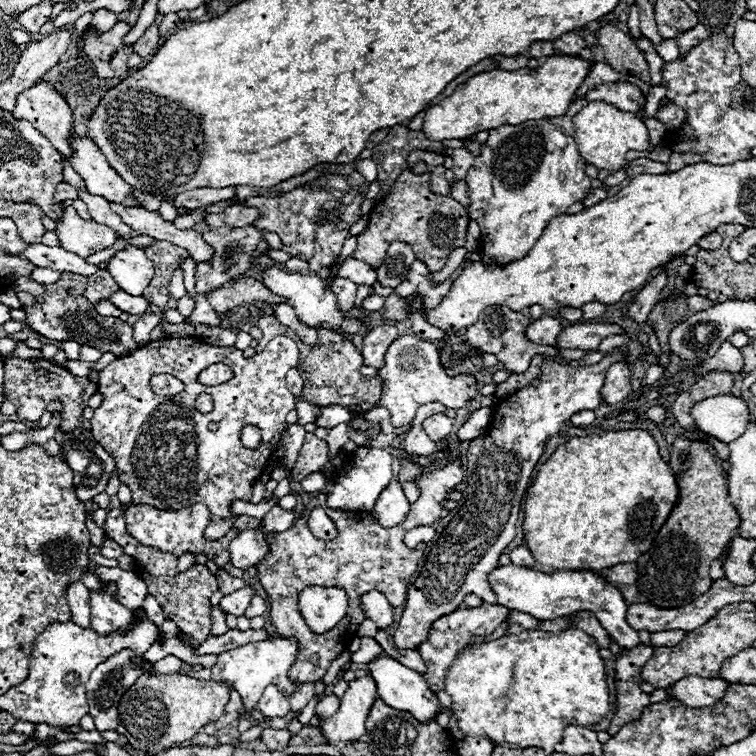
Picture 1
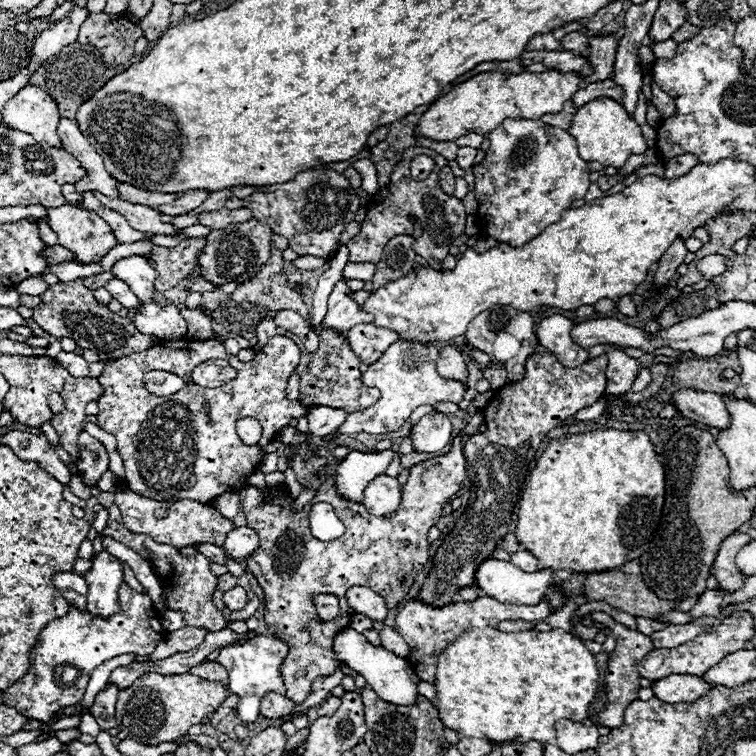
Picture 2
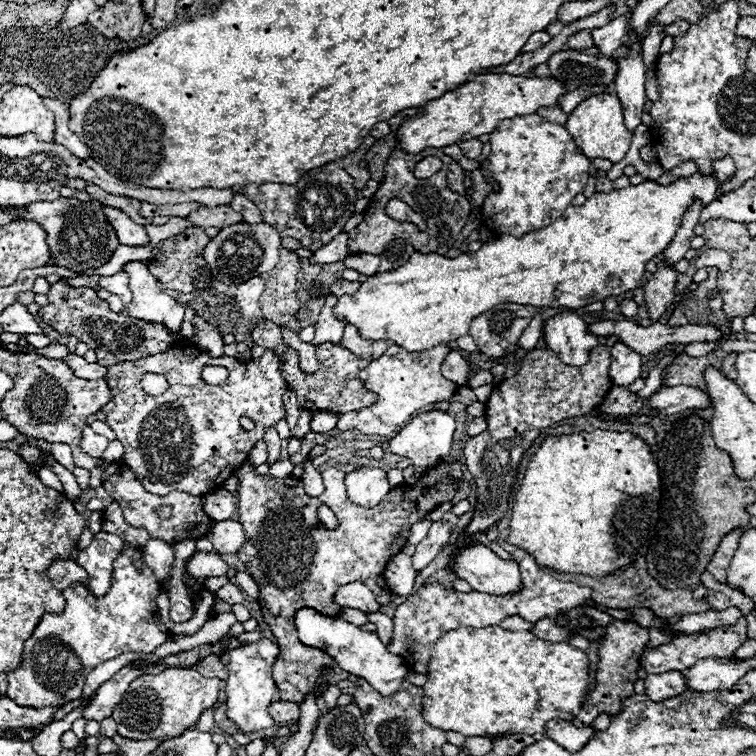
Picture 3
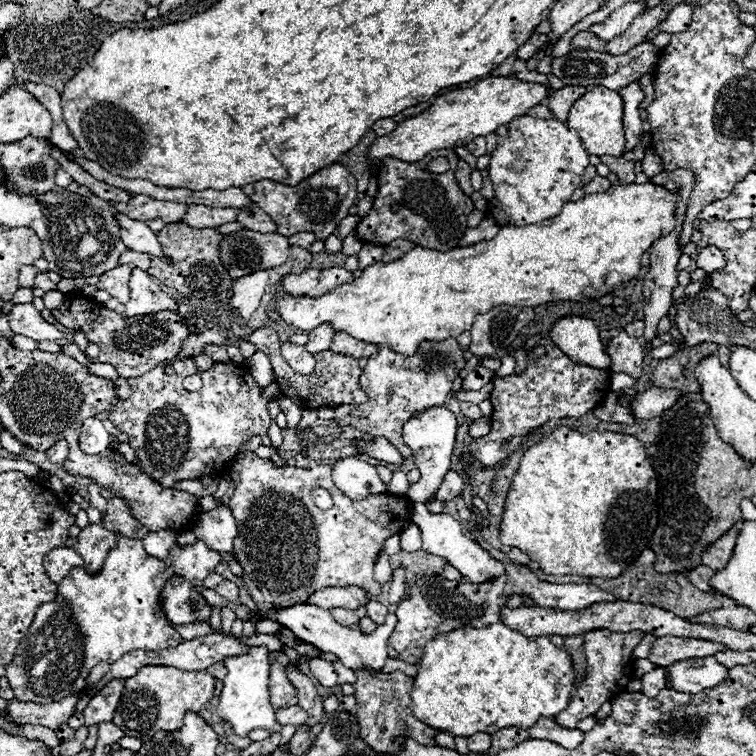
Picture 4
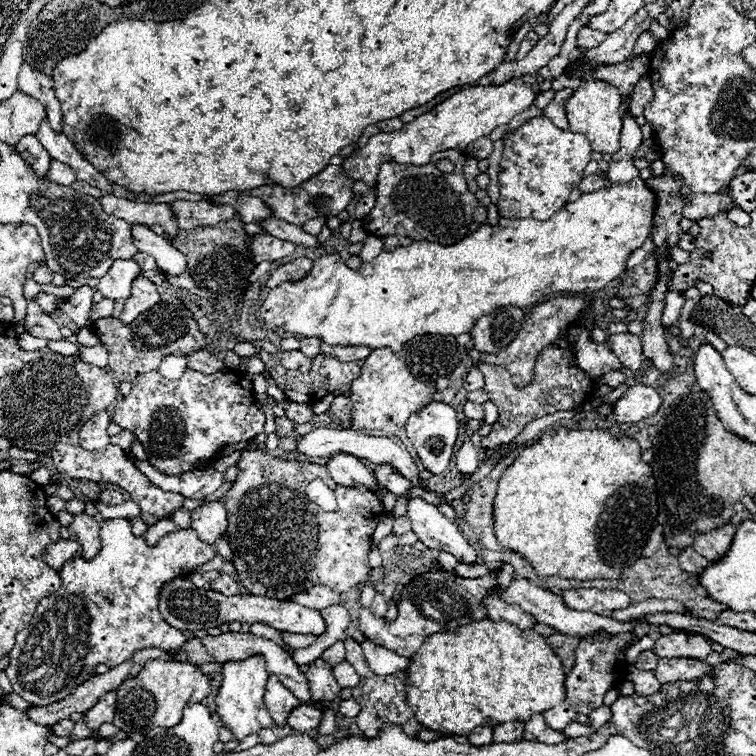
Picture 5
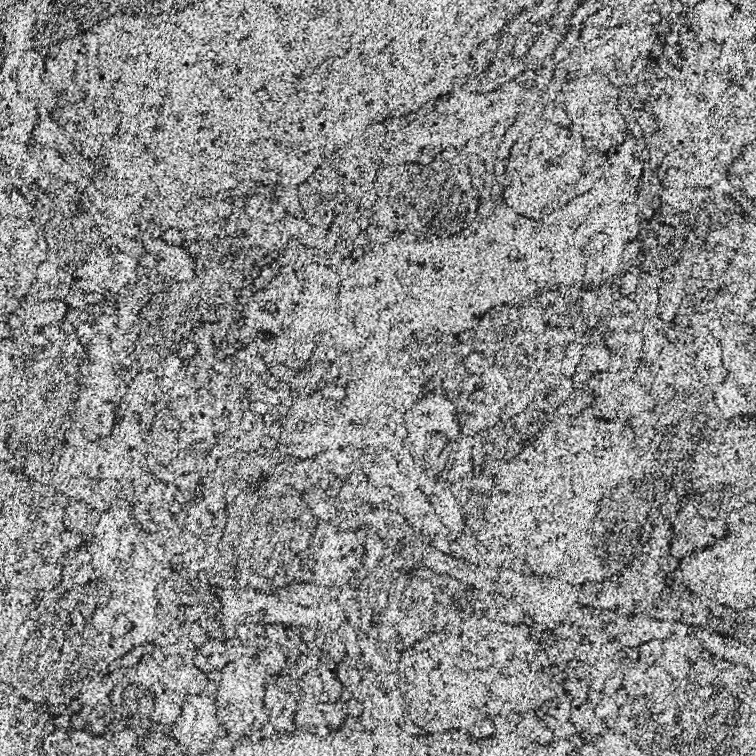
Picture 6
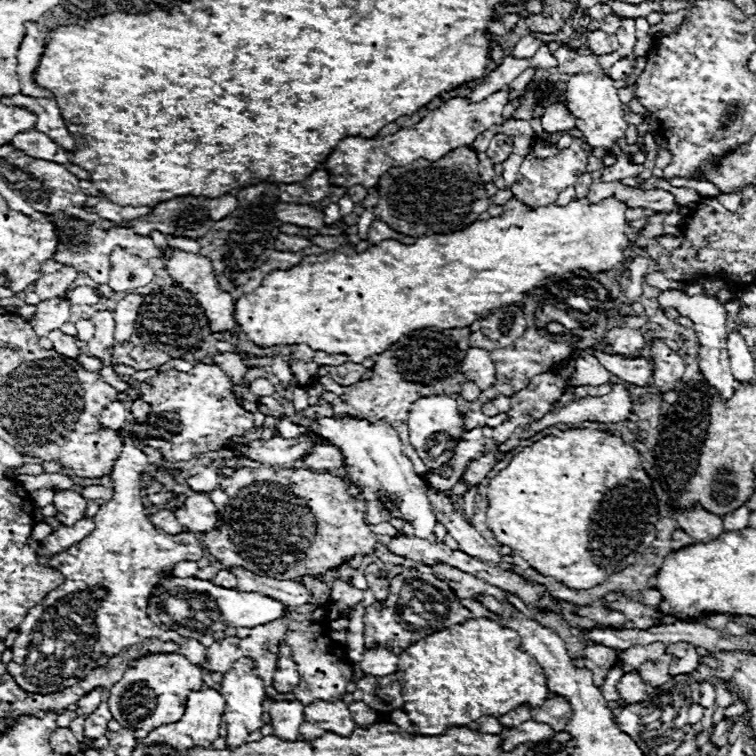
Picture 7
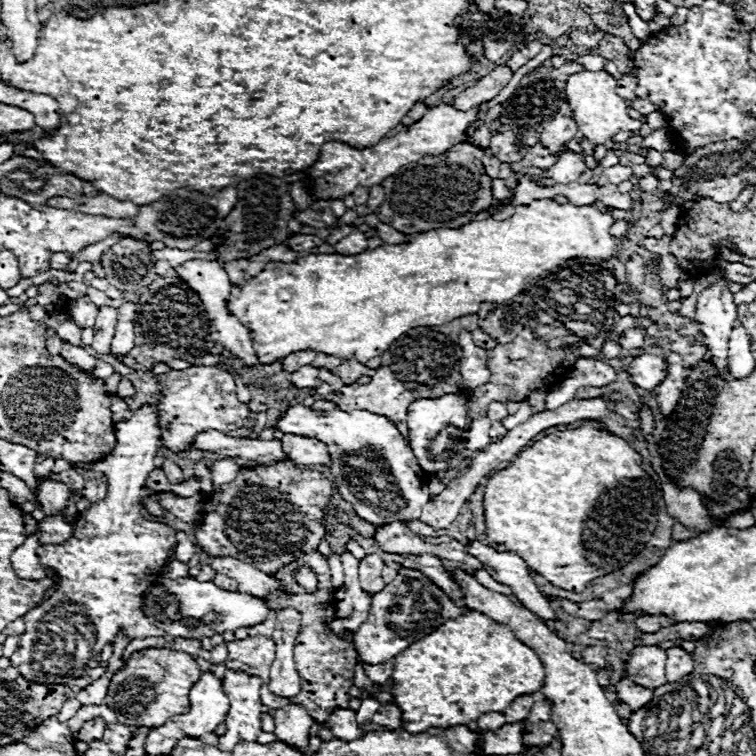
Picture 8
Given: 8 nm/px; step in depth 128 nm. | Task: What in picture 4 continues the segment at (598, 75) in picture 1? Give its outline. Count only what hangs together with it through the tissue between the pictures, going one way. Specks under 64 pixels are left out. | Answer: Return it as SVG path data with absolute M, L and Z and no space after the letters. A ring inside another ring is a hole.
M628 2L626 6L622 6L616 12L612 12L602 24L594 24L588 30L596 32L596 36L600 36L600 40L610 42L612 38L620 36L632 24L632 20L644 10L644 4L646 2L638 2L638 4L636 2Z

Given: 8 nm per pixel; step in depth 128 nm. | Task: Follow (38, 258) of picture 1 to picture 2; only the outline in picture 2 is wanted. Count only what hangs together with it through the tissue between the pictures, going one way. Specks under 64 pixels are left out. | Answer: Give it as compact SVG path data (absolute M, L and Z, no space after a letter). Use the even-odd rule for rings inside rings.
M58 244L44 248L40 254L46 258L48 266L56 266L56 264L62 264L62 262L76 262L74 254L72 254L68 248L58 246Z

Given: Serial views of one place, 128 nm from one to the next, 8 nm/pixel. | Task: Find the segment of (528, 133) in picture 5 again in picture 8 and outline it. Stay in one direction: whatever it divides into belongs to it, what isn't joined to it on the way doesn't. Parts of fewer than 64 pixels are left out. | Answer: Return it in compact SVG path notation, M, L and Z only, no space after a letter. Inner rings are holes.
M562 152L556 160L554 166L546 168L546 178L540 178L538 180L538 186L544 188L544 186L554 186L554 184L570 184L570 182L576 182L578 176L586 170L586 164L584 164L584 154L578 154L578 152Z

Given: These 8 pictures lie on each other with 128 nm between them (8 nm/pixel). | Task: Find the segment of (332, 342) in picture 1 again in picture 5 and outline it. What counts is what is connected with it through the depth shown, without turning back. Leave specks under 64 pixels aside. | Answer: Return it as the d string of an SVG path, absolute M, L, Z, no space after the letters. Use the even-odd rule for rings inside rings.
M254 340L252 342L254 348L258 350L258 356L260 360L264 362L268 374L274 378L274 382L278 384L278 388L284 392L286 400L290 402L302 402L302 404L316 404L320 402L326 394L332 394L334 390L342 390L344 396L350 396L350 386L352 386L352 380L360 376L360 366L356 362L340 362L332 356L324 356L324 354L318 354L314 356L314 362L312 362L312 370L308 372L296 372L296 370L286 370L278 356L276 356L276 346L270 342L270 340Z

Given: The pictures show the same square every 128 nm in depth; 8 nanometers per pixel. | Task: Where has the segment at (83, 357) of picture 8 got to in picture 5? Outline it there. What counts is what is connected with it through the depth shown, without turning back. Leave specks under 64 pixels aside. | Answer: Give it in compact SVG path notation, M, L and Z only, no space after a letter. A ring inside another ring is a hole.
M28 300L26 308L26 320L24 324L12 324L18 334L30 334L34 338L44 338L44 340L62 340L60 326L40 310L40 306L34 300Z

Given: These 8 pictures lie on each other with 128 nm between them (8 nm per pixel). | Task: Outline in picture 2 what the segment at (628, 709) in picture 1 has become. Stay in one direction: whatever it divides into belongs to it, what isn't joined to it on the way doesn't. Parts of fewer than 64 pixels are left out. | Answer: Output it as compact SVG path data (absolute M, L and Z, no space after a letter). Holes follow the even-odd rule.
M596 612L596 614L590 614L592 620L608 626L616 638L616 648L614 652L608 654L608 672L606 672L606 696L608 696L608 704L606 708L598 714L598 720L596 724L598 726L606 726L606 728L620 728L622 726L622 718L624 718L624 710L634 702L638 700L638 690L640 690L640 674L638 674L638 664L640 660L644 660L644 656L648 652L654 650L654 644L652 640L642 634L642 632L634 632L626 626L622 626L620 622L614 622L608 614L604 612Z

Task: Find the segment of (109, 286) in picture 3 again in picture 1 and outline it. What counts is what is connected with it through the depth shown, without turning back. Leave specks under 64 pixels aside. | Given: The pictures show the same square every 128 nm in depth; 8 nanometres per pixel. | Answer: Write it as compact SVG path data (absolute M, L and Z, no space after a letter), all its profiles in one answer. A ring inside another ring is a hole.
M118 290L116 294L112 294L110 300L112 300L112 304L118 310L122 310L126 314L138 314L138 316L142 316L150 308L150 304L148 304L146 298L142 298L142 296L130 296L124 290Z

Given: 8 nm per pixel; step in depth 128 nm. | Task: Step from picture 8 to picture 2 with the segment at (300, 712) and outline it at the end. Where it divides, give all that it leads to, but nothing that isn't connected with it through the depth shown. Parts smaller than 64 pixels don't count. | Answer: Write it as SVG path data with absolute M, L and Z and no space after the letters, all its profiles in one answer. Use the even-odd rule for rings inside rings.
M462 434L454 436L452 450L448 454L424 460L410 470L408 482L402 486L402 508L392 516L372 516L362 504L340 498L336 494L334 476L326 478L316 494L316 500L326 500L346 526L346 532L330 542L322 542L310 534L310 506L306 506L302 512L292 512L292 496L288 494L286 486L266 488L264 492L248 486L244 488L244 492L240 492L240 502L248 526L256 530L260 538L260 548L246 560L246 566L264 590L264 622L276 636L280 636L280 640L288 640L288 660L282 664L280 672L284 676L286 696L292 702L304 702L310 694L312 680L318 676L330 676L340 666L332 642L336 638L336 632L340 634L342 628L350 628L354 616L354 610L344 598L348 588L372 588L376 594L384 596L388 608L396 608L406 600L414 578L428 560L428 530L440 520L444 504L452 500L466 478L462 440ZM266 494L272 494L274 502L264 506L262 500ZM318 592L338 596L340 616L336 616L336 620L320 622L316 618L312 596ZM304 628L308 628L310 632L310 642L306 644L300 642L300 634Z

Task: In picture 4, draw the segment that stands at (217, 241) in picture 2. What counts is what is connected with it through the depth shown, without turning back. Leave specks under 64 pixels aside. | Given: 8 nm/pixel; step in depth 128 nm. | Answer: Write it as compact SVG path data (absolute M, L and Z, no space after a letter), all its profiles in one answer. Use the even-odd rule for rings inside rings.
M248 228L226 234L220 242L220 262L230 278L242 278L254 270L268 270L288 260L288 238L282 234L262 234Z

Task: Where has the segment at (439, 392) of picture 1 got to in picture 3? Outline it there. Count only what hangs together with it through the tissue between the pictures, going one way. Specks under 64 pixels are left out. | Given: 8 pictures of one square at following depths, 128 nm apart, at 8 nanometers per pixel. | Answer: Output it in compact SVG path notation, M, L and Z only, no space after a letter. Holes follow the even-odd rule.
M444 344L434 346L430 350L422 350L422 352L406 352L400 346L390 346L388 352L380 356L380 360L372 360L368 368L360 370L360 380L364 382L364 386L378 394L376 404L338 416L338 430L346 432L346 430L356 428L360 434L388 436L388 434L398 432L418 408L434 404L434 402L450 400L458 384L452 380L446 380L440 374L440 360L444 360L448 352L450 348Z

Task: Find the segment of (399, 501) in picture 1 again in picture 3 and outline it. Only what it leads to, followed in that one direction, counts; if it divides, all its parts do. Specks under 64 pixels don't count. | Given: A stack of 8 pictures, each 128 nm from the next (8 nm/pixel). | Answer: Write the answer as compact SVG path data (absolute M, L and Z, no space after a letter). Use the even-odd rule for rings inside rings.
M356 468L346 474L346 492L354 504L364 508L378 506L392 490L388 476L380 468Z

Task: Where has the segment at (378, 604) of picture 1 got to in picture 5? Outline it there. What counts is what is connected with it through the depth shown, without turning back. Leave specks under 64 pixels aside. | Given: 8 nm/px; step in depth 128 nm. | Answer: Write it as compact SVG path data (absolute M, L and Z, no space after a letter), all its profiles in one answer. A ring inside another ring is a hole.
M312 586L302 594L292 596L290 600L296 600L298 604L308 604L308 608L326 608L332 604L340 604L340 594L328 586Z

